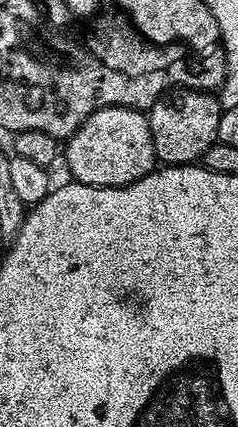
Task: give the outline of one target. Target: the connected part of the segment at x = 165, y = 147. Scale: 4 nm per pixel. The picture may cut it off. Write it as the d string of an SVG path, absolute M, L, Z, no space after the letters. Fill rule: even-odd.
M173 87L161 94L146 112L157 161L164 166L197 163L204 151L217 143L221 111L219 99L208 90Z

